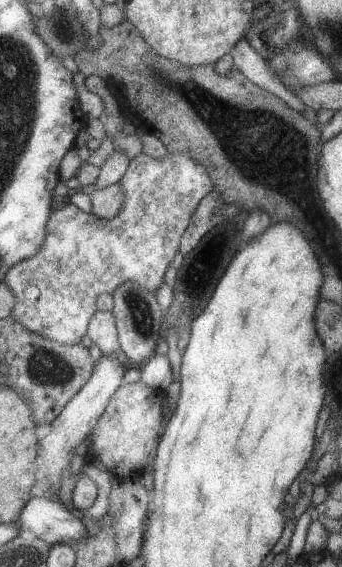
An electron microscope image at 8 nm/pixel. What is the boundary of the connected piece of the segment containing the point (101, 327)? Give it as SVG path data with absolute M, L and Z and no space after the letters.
M96 310L92 313L86 334L91 339L91 343L98 346L101 354L110 354L123 366L129 365L129 359L119 346L114 316L111 311Z

